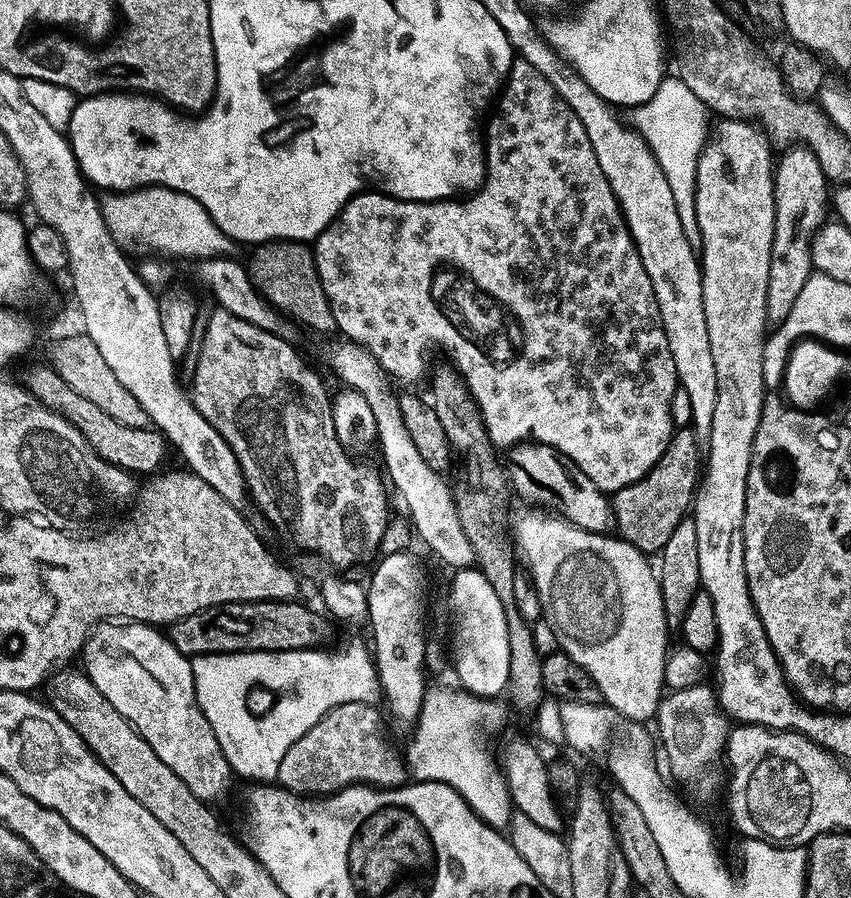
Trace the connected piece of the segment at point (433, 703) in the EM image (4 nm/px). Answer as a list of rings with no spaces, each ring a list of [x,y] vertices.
[[[431,689],[424,697],[423,709],[422,711],[420,711],[420,717],[414,726],[414,731],[416,732],[410,744],[410,754],[409,756],[407,754],[406,760],[408,763],[408,768],[409,768],[411,777],[417,783],[436,783],[436,784],[444,784],[444,785],[450,786],[457,793],[459,793],[461,797],[463,797],[464,801],[468,805],[470,805],[470,807],[476,813],[478,813],[481,820],[486,821],[486,823],[490,825],[490,827],[494,829],[496,832],[507,833],[511,829],[512,816],[514,813],[514,805],[510,796],[508,782],[506,780],[506,777],[503,774],[503,771],[501,770],[501,767],[499,766],[499,763],[497,762],[497,759],[495,762],[493,756],[486,750],[485,746],[482,744],[480,740],[480,736],[477,732],[480,728],[496,728],[503,722],[506,716],[506,710],[500,703],[502,702],[495,699],[485,699],[485,698],[480,698],[478,696],[473,696],[473,694],[468,693],[464,690],[458,690],[458,693],[457,693],[454,690],[432,691]]]

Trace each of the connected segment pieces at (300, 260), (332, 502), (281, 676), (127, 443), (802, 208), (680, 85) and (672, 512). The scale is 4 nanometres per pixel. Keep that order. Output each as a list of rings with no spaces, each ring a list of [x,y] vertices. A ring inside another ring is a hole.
[[[273,241],[259,245],[253,252],[254,258],[248,268],[252,281],[276,310],[292,316],[320,334],[334,334],[337,331],[337,320],[318,274],[315,251],[307,243]]]
[[[246,321],[240,336],[248,336],[248,340],[240,340],[244,352],[236,352],[228,360],[198,362],[196,379],[190,385],[192,403],[202,418],[226,438],[244,472],[251,503],[260,507],[261,514],[282,535],[292,539],[294,547],[301,553],[320,555],[336,570],[366,563],[383,546],[388,532],[389,489],[385,481],[368,476],[367,470],[355,464],[349,451],[340,445],[332,421],[330,394],[324,390],[323,380],[287,344],[288,340]]]
[[[324,650],[307,651],[304,656],[294,656],[291,652],[256,652],[234,653],[232,655],[198,656],[192,660],[194,682],[196,683],[196,698],[206,721],[213,727],[213,732],[222,748],[222,754],[228,759],[233,773],[245,782],[252,782],[255,776],[271,776],[276,782],[279,778],[279,767],[286,758],[287,752],[300,740],[300,732],[304,728],[318,726],[316,716],[324,712],[324,704],[332,704],[332,700],[308,700],[308,692],[300,692],[300,700],[288,700],[284,708],[273,707],[264,717],[255,716],[248,709],[248,695],[261,684],[275,694],[292,693],[296,689],[296,680],[300,680],[300,664],[324,664],[329,653]]]
[[[51,366],[44,368],[32,368],[22,379],[26,388],[41,404],[44,404],[52,412],[56,412],[66,422],[70,422],[86,438],[92,449],[106,462],[110,462],[116,468],[135,474],[140,478],[148,478],[159,473],[165,466],[164,459],[170,453],[168,439],[159,430],[131,429],[110,418],[101,408],[94,406],[87,398],[82,398],[76,390],[71,389],[59,377],[59,374]]]
[[[793,146],[779,157],[774,168],[776,177],[776,229],[774,230],[774,254],[770,262],[770,298],[768,299],[768,323],[785,324],[802,294],[806,282],[814,274],[812,241],[820,229],[829,223],[830,182],[810,149]]]
[[[665,78],[654,98],[644,105],[633,107],[630,114],[632,114],[631,127],[635,128],[650,146],[654,158],[664,171],[666,182],[670,182],[670,190],[674,190],[674,202],[684,223],[684,231],[689,234],[695,233],[697,231],[696,179],[700,155],[704,153],[704,147],[709,141],[709,137],[704,136],[704,116],[709,115],[708,108],[700,103],[700,99],[693,94],[690,86],[686,86],[686,82],[682,82],[679,78]],[[679,96],[684,108],[677,110],[676,121],[668,128],[668,116],[660,111],[670,107],[672,100],[678,99]]]
[[[679,429],[671,440],[666,454],[654,470],[634,487],[615,493],[612,500],[614,522],[621,539],[632,544],[647,556],[659,555],[676,528],[687,519],[699,489],[702,474],[702,448],[693,429]]]

